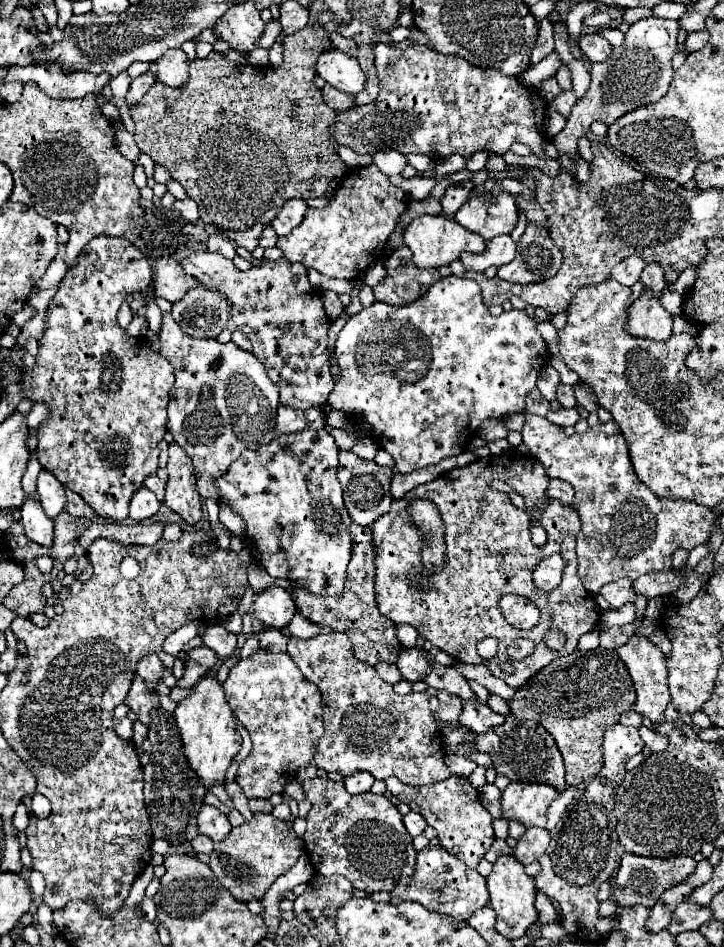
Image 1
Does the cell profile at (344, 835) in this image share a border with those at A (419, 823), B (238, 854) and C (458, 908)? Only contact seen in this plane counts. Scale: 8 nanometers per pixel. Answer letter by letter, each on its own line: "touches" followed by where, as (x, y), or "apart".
A: touches (406, 829)
B: touches (303, 844)
C: touches (406, 875)

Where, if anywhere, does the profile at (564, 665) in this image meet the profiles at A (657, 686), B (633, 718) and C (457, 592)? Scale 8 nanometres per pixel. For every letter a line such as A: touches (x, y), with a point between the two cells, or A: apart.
A: touches (630, 676)
B: touches (623, 712)
C: touches (545, 666)

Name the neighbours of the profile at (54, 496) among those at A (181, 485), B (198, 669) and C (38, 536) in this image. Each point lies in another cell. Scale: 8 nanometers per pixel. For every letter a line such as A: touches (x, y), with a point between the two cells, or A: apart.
A: apart
B: apart
C: touches (42, 509)

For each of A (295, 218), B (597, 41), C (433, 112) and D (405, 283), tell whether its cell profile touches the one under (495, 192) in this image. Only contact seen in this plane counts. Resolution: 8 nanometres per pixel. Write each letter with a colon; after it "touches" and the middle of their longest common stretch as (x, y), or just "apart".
A: apart
B: apart
C: apart
D: apart

